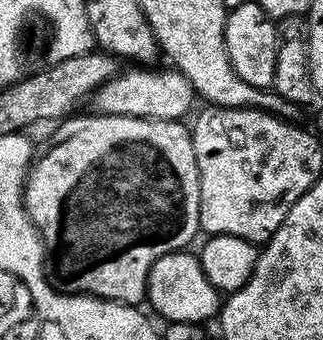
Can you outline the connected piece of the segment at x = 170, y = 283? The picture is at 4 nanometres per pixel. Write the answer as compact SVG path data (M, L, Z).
M178 252L168 254L155 264L149 273L149 289L147 291L148 305L153 305L157 314L162 314L165 322L191 320L202 324L208 323L208 318L216 319L223 301L222 295L207 280L201 267L201 259L196 253Z

